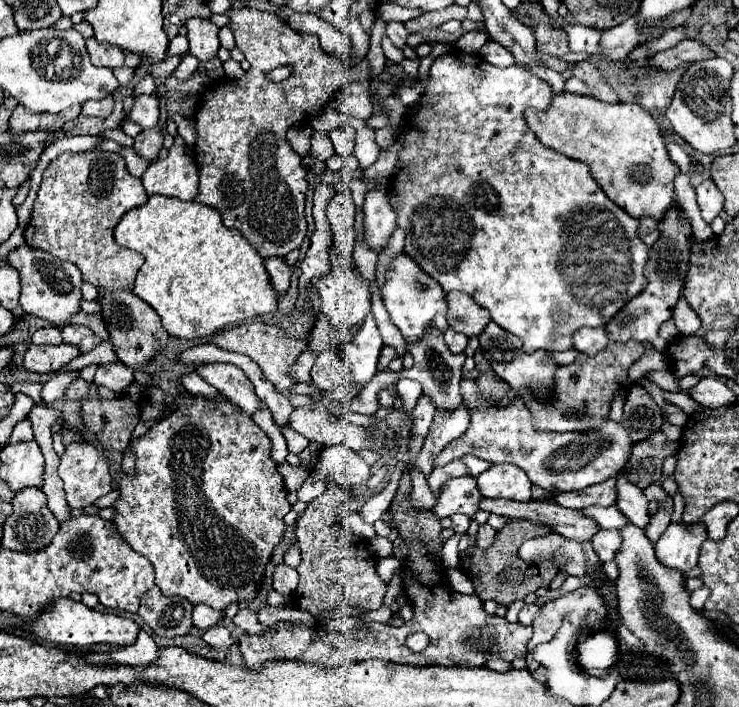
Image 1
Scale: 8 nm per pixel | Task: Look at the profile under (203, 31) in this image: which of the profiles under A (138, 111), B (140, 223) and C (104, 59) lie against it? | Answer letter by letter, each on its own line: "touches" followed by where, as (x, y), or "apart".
A: apart
B: apart
C: apart

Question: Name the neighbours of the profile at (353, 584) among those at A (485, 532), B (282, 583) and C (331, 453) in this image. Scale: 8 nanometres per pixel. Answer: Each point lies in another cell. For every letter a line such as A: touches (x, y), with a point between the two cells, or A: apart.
A: apart
B: touches (298, 581)
C: touches (325, 488)

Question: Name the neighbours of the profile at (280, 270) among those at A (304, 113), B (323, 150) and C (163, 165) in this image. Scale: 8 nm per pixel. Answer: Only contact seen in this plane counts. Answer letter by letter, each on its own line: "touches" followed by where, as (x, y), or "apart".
A: touches (275, 256)
B: apart
C: apart

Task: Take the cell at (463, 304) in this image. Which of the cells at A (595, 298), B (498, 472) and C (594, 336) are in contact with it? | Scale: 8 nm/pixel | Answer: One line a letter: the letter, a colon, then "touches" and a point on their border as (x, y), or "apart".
A: touches (474, 300)
B: apart
C: apart

